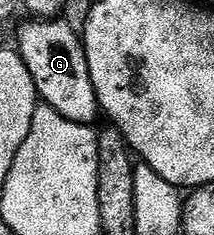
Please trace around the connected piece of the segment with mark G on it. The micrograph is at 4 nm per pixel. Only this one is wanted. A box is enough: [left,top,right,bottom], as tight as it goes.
[17,19,101,126]

